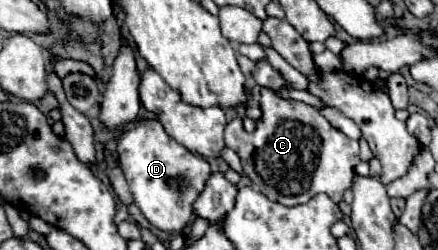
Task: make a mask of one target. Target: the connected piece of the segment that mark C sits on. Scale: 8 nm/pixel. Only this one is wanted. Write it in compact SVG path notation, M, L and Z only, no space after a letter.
M261 88L259 106L261 106L263 116L259 118L253 132L247 132L243 128L235 130L235 120L225 126L225 146L239 154L243 174L253 182L253 188L263 192L269 200L285 204L285 206L305 204L315 194L327 194L333 202L341 202L343 192L347 188L351 188L351 184L353 184L355 166L361 162L359 160L359 142L355 142L355 140L347 138L343 132L335 130L317 108L303 104L303 102L285 100L273 90Z

